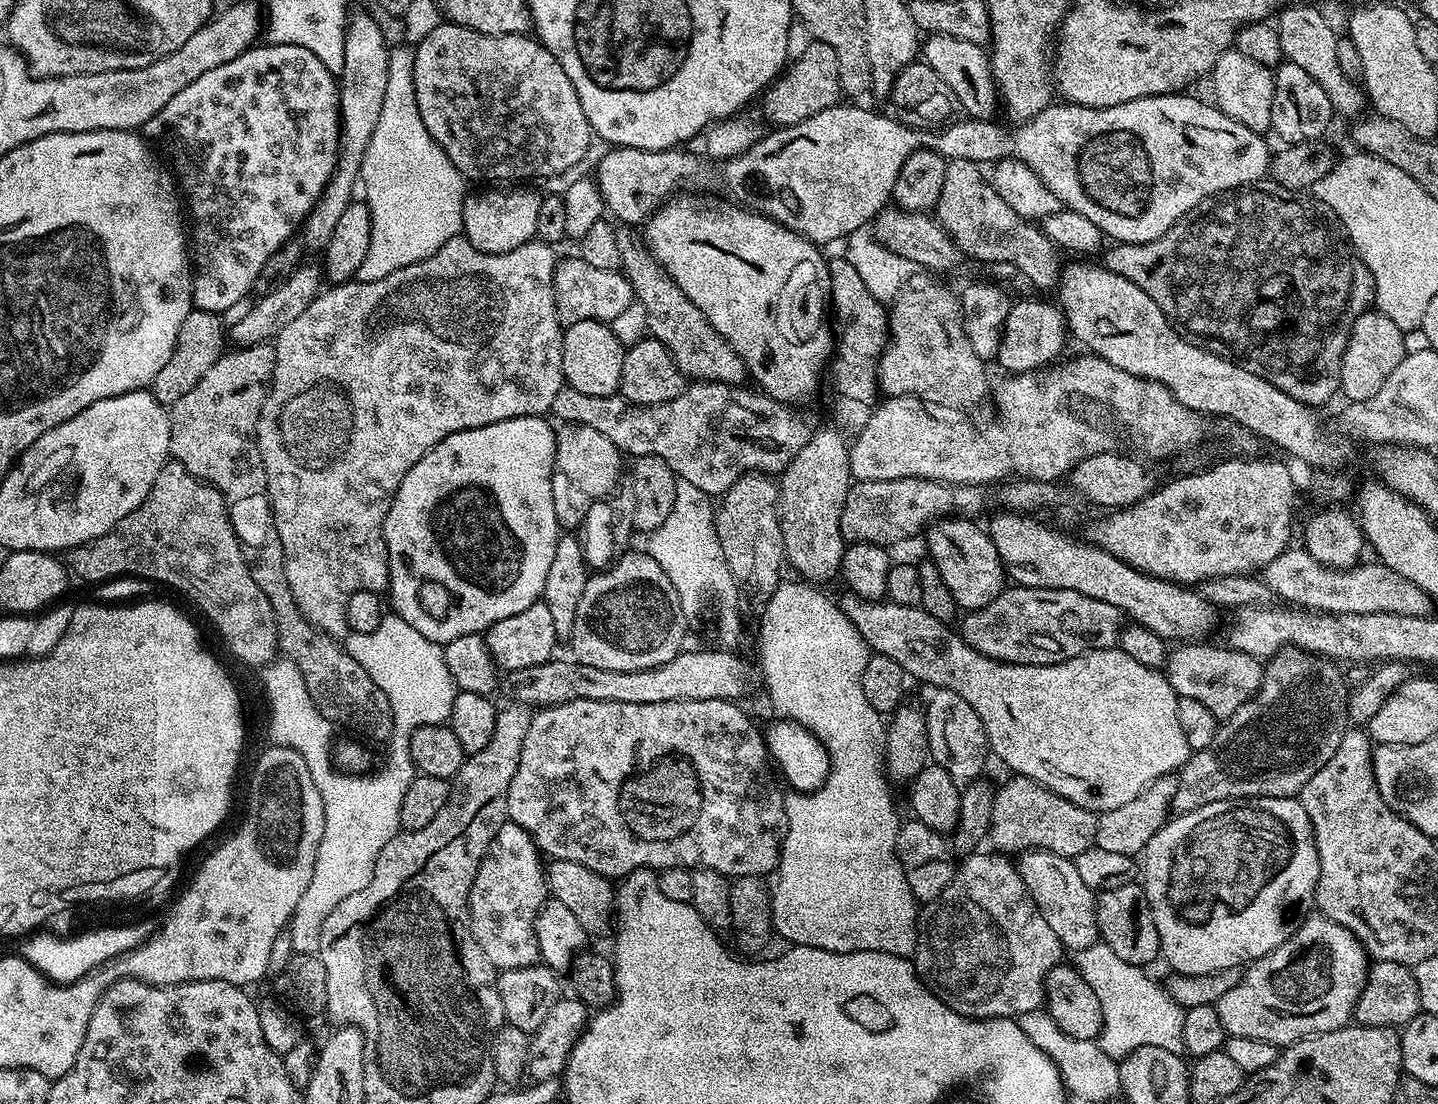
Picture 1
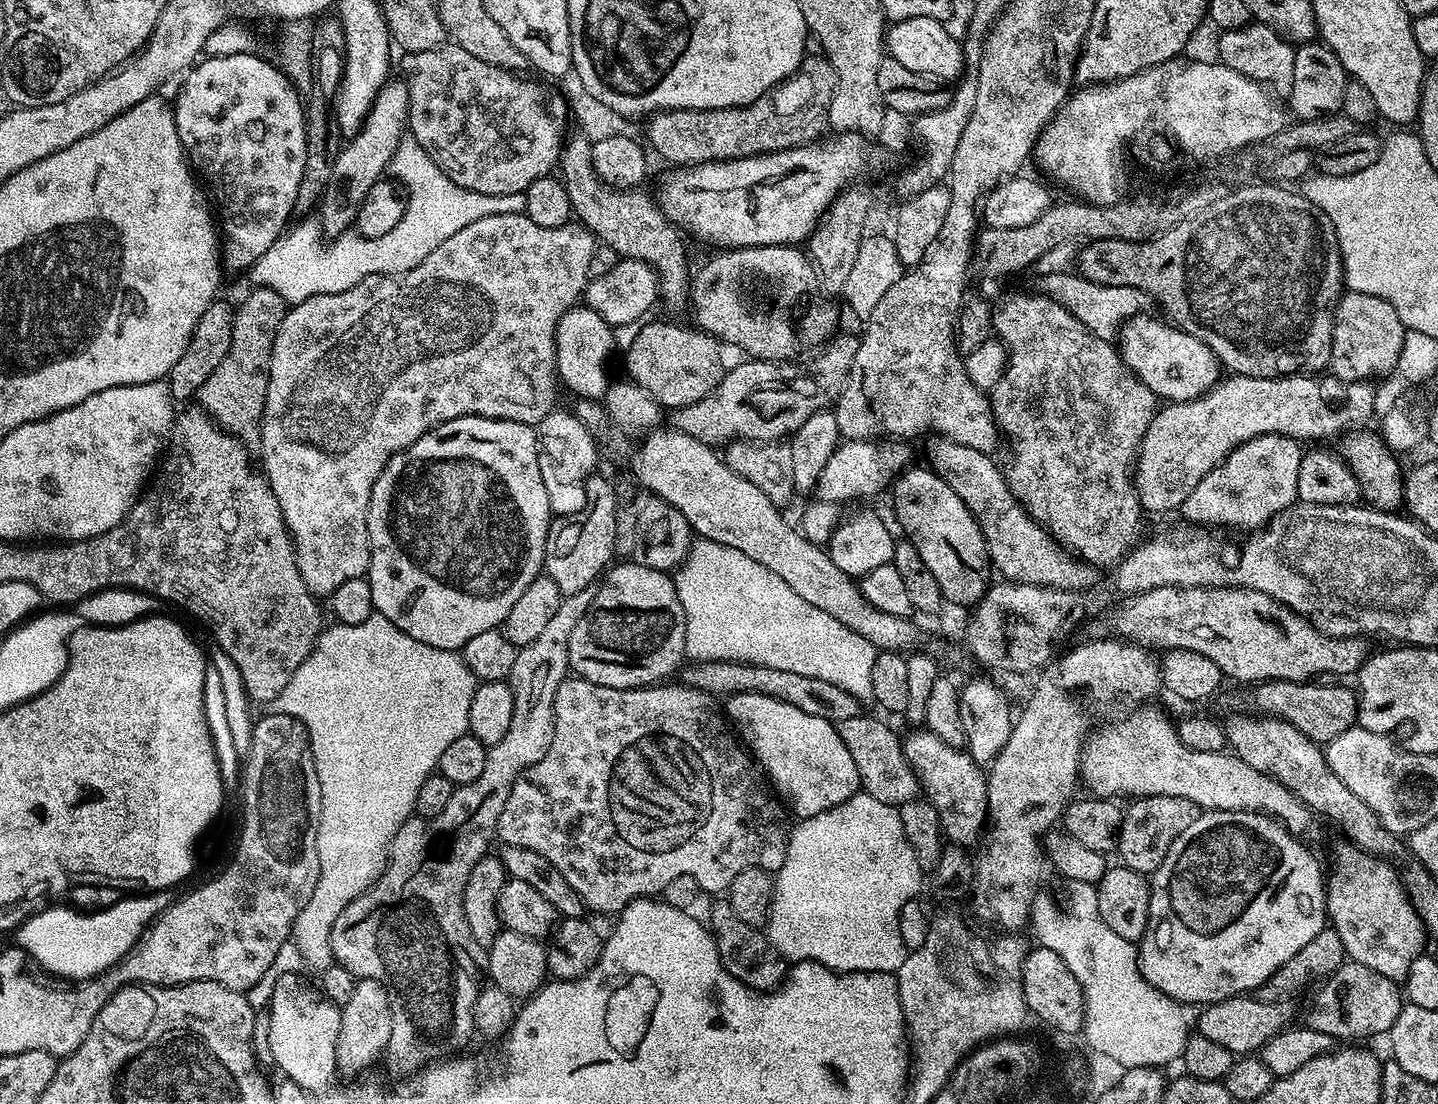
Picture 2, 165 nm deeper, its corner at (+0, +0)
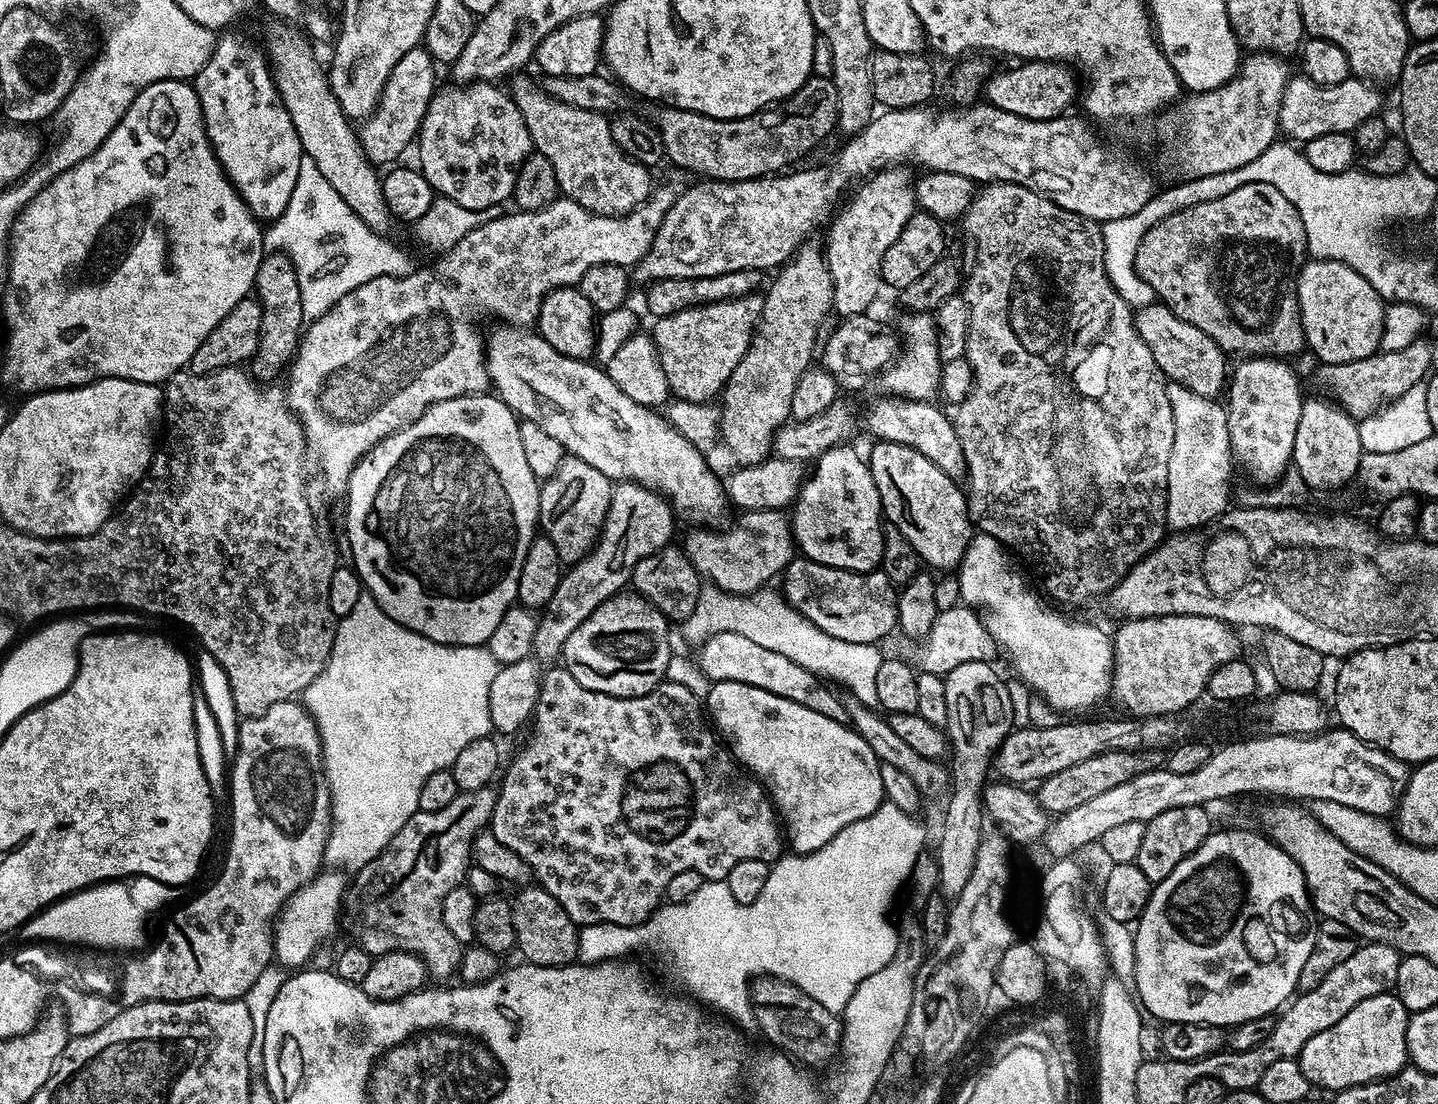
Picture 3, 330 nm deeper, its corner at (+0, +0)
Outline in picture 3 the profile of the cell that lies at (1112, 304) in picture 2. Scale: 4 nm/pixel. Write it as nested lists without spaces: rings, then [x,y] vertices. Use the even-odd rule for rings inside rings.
[[[1162,303],[1148,304],[1135,313],[1136,333],[1150,346],[1150,354],[1154,354],[1154,362],[1162,370],[1162,374],[1171,383],[1181,384],[1189,392],[1216,398],[1225,391],[1226,377],[1230,372],[1230,364],[1226,353],[1221,350],[1198,326],[1190,326],[1190,322],[1182,322],[1178,314],[1174,314]]]

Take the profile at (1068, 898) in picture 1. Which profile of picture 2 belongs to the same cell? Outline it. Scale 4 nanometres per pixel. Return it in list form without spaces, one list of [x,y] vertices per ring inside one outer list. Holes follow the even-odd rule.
[[[912,730],[908,737],[906,735],[903,737],[902,743],[906,762],[909,763],[910,770],[917,776],[919,791],[922,793],[923,799],[928,800],[930,806],[934,806],[934,810],[938,810],[941,833],[947,839],[949,836],[948,840],[953,845],[968,846],[972,835],[976,832],[976,827],[980,824],[980,828],[985,823],[988,814],[985,769],[977,764],[967,751],[942,742],[942,738],[938,738],[938,734],[927,730]]]

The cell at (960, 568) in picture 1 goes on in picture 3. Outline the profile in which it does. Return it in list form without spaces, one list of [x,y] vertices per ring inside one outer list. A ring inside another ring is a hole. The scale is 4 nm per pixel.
[[[881,440],[873,443],[872,456],[867,457],[868,468],[872,471],[874,486],[878,486],[878,498],[882,516],[891,527],[902,530],[906,534],[906,539],[910,541],[910,546],[919,554],[921,561],[929,569],[952,568],[955,569],[961,558],[966,554],[968,543],[972,541],[974,535],[974,525],[968,517],[968,502],[966,492],[963,487],[960,488],[953,477],[948,476],[930,458],[925,458],[923,454],[918,454],[910,446],[902,446],[898,442],[886,442]]]

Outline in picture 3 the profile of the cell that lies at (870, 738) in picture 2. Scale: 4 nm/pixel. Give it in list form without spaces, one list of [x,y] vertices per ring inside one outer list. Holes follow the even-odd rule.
[[[734,632],[716,634],[698,648],[698,664],[708,681],[743,682],[748,686],[755,686],[760,690],[767,690],[777,694],[780,698],[789,698],[798,705],[817,711],[818,714],[832,718],[839,724],[848,724],[848,711],[843,701],[826,687],[821,677],[806,670],[796,662],[790,662],[784,654],[769,650],[751,639]]]

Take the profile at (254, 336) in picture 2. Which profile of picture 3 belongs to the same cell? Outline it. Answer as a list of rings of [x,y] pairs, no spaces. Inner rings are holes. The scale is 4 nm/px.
[[[270,252],[258,266],[256,275],[255,299],[262,306],[262,330],[260,345],[250,361],[250,371],[261,382],[272,382],[276,375],[283,373],[291,365],[296,349],[300,347],[300,338],[306,327],[302,310],[302,293],[298,290],[298,274],[294,262],[285,252]]]

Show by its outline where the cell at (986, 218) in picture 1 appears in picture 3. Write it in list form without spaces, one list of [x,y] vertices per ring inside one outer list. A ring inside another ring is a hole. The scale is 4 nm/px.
[[[1250,182],[1246,186],[1238,186],[1226,198],[1214,198],[1214,202],[1202,202],[1190,206],[1190,210],[1182,210],[1178,214],[1170,214],[1158,226],[1146,230],[1146,238],[1138,246],[1136,255],[1136,270],[1142,282],[1150,282],[1150,286],[1156,292],[1159,303],[1167,306],[1182,322],[1190,322],[1190,326],[1198,326],[1202,334],[1214,338],[1223,352],[1229,357],[1251,358],[1254,356],[1271,356],[1273,358],[1292,358],[1295,352],[1304,352],[1304,331],[1302,330],[1302,318],[1300,307],[1296,297],[1296,278],[1298,269],[1305,263],[1308,243],[1306,242],[1306,230],[1302,226],[1302,218],[1294,206],[1290,206],[1290,198],[1286,198],[1278,190],[1274,190],[1272,184],[1266,182]]]

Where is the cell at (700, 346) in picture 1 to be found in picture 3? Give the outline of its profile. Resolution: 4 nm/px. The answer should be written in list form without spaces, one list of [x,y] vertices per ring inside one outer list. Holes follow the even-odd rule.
[[[524,74],[511,77],[510,95],[526,122],[526,130],[530,130],[533,149],[550,158],[550,166],[554,166],[554,174],[558,178],[561,193],[567,199],[578,202],[586,210],[603,216],[627,216],[639,204],[645,204],[652,195],[653,173],[636,157],[629,156],[620,149],[618,142],[614,142],[609,117],[603,112],[578,110],[578,106],[566,106],[566,102],[556,100],[549,92],[545,92],[537,81],[535,84],[530,77],[522,75]]]

